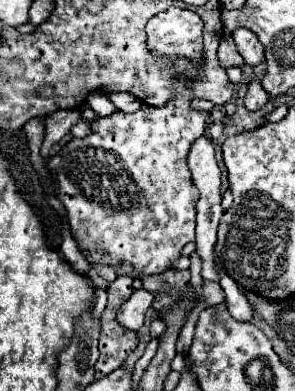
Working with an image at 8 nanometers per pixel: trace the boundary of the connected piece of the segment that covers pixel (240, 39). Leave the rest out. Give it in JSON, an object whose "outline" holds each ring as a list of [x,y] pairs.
{"outline":[[[244,27],[236,29],[232,33],[232,39],[238,47],[238,53],[244,57],[246,65],[256,67],[264,61],[264,47],[262,47],[262,43],[258,43],[258,37],[252,31],[246,31]]]}

